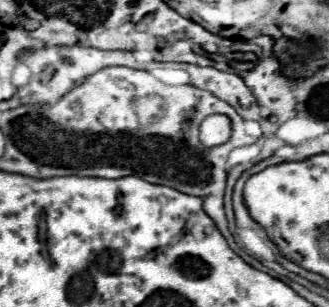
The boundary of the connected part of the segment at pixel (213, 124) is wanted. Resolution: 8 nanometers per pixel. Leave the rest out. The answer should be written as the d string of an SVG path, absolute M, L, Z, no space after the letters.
M209 115L199 125L199 139L205 147L215 147L231 137L231 119L227 115Z

